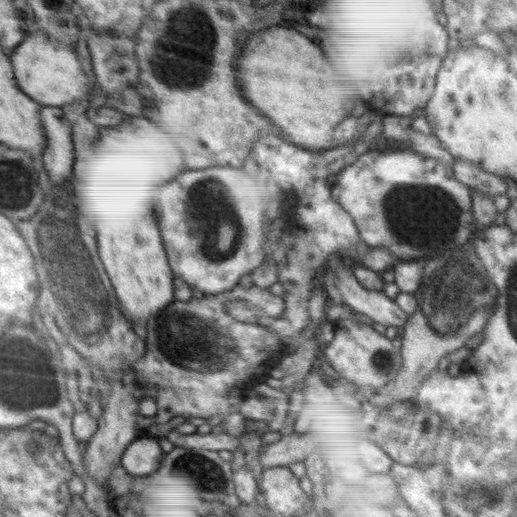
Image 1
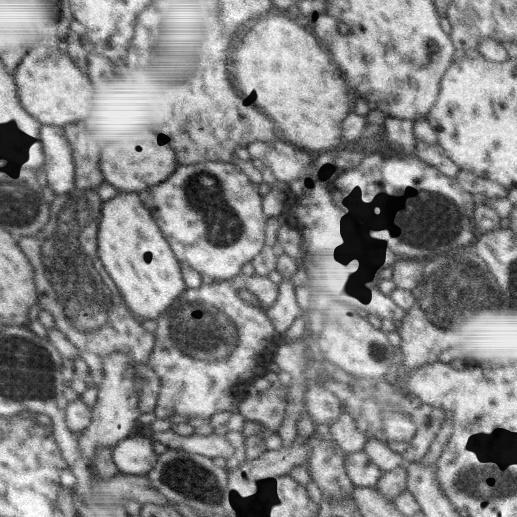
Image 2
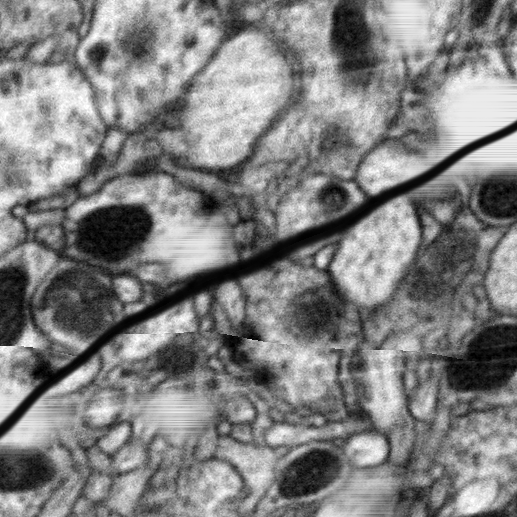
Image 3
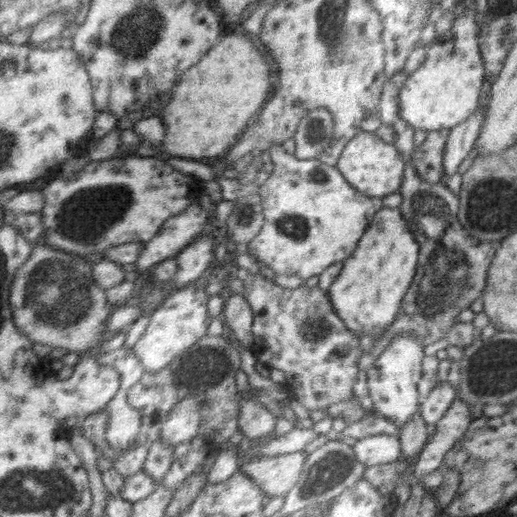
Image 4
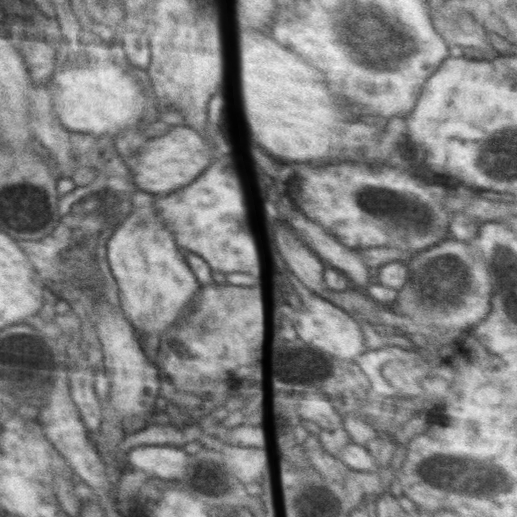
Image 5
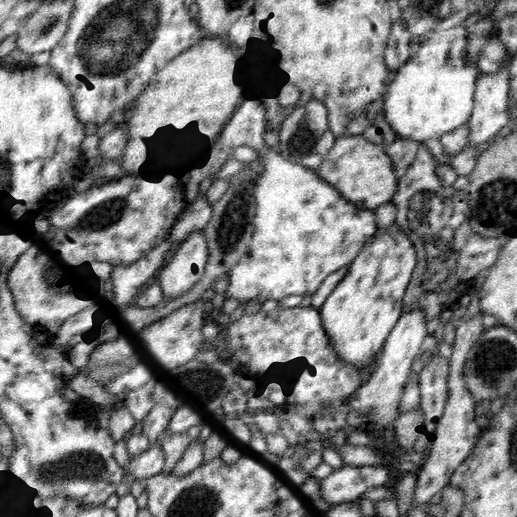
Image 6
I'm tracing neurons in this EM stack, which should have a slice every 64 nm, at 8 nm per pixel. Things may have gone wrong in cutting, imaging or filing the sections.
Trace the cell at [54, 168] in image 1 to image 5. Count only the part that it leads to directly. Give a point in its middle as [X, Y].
[46, 128]

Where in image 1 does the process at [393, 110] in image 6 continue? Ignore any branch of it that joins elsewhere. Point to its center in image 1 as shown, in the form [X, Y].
[49, 72]

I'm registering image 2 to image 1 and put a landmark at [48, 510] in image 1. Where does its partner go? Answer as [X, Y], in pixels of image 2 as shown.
[40, 497]

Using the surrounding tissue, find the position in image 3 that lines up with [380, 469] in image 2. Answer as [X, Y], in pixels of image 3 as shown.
[117, 454]

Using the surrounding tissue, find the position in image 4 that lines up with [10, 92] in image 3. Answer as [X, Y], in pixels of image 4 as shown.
[5, 78]

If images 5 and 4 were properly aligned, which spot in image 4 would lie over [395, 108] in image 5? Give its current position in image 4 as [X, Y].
[111, 102]

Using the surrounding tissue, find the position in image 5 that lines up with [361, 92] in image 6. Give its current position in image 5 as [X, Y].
[172, 88]

